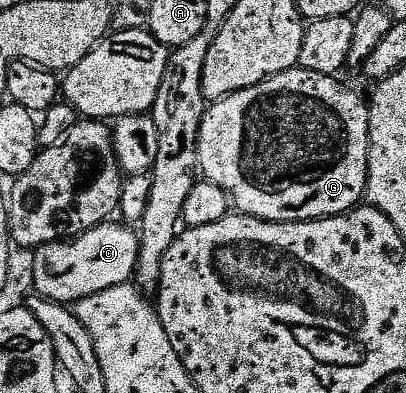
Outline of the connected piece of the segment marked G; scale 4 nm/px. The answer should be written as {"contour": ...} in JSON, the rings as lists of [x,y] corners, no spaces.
{"contour":[[[298,66],[296,68],[288,68],[286,72],[281,72],[278,76],[271,76],[261,84],[251,86],[247,90],[239,90],[227,98],[210,103],[201,123],[199,134],[199,168],[203,173],[204,179],[217,187],[221,187],[231,199],[232,207],[238,213],[253,216],[256,220],[271,220],[274,224],[298,224],[301,220],[328,220],[331,216],[343,216],[346,212],[352,212],[354,208],[358,207],[366,199],[369,191],[369,104],[366,101],[361,101],[351,89],[344,88],[339,81],[340,79],[337,76],[324,76],[318,72],[312,72],[311,70]]]}

